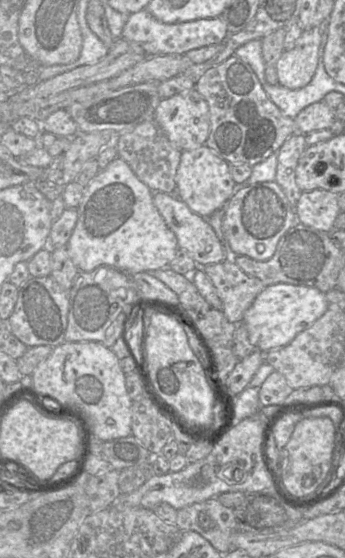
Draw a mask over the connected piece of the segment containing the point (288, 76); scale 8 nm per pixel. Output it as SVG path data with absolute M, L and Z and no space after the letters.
M321 27L304 30L295 47L283 51L275 64L278 84L295 90L312 80L318 66L321 36Z

